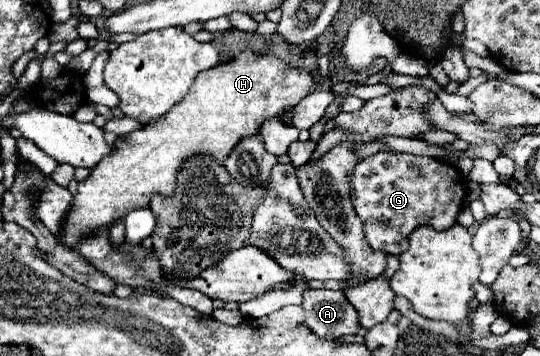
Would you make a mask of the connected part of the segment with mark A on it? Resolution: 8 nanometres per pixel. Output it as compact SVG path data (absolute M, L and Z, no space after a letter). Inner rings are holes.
M305 289L301 307L305 311L305 327L317 337L339 339L359 331L357 311L343 291Z

